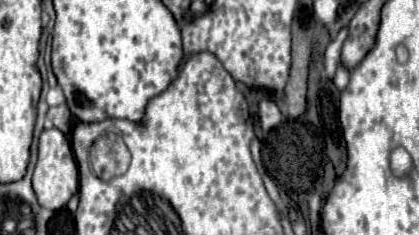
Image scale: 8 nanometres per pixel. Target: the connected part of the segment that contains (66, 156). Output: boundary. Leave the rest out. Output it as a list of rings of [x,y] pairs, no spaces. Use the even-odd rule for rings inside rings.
[[[48,129],[48,131],[42,131],[42,135],[40,135],[38,161],[36,161],[36,169],[32,175],[32,187],[34,187],[34,193],[38,197],[38,203],[46,209],[52,209],[52,211],[66,207],[70,197],[78,191],[76,159],[74,159],[68,137],[58,129]]]

